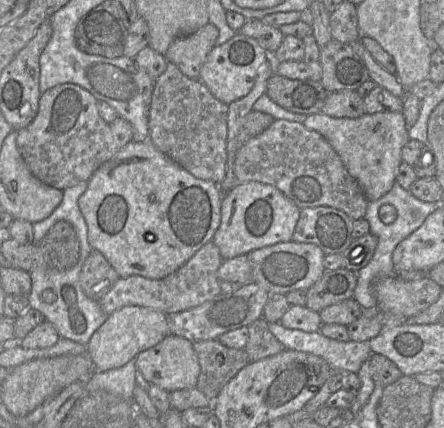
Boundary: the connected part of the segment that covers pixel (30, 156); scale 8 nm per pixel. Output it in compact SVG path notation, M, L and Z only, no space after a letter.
M76 84L57 85L41 94L36 117L27 127L17 131L16 140L21 156L40 181L60 190L88 182L105 162L118 153L120 148L109 124L99 115L97 102L89 91Z

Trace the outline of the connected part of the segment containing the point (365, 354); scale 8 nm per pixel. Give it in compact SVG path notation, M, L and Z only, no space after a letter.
M269 323L271 333L286 350L297 350L323 358L334 371L357 373L362 364L370 358L369 341L338 341L320 333L288 329L277 323Z

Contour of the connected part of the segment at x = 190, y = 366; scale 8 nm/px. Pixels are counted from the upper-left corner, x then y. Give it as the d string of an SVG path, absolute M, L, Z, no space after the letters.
M169 334L155 346L142 351L135 358L139 380L145 384L154 384L172 392L175 390L194 388L200 374L200 365L193 342L177 335Z

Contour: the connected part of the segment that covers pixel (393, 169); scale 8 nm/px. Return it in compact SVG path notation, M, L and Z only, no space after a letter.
M402 112L365 113L358 118L335 118L316 113L308 115L303 124L329 142L369 202L381 198L393 187L402 162L401 150L409 141Z

